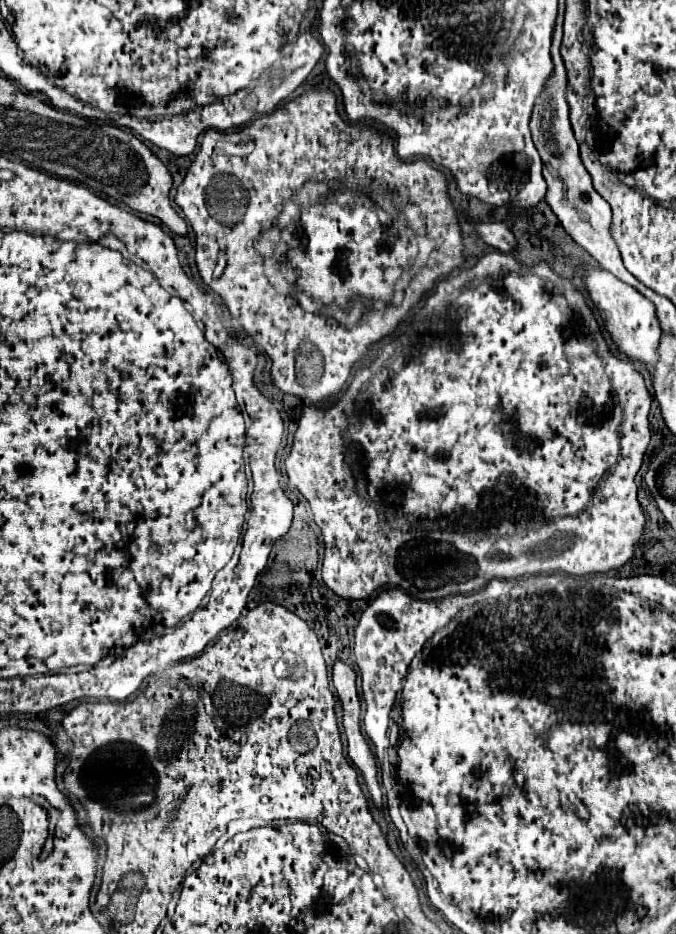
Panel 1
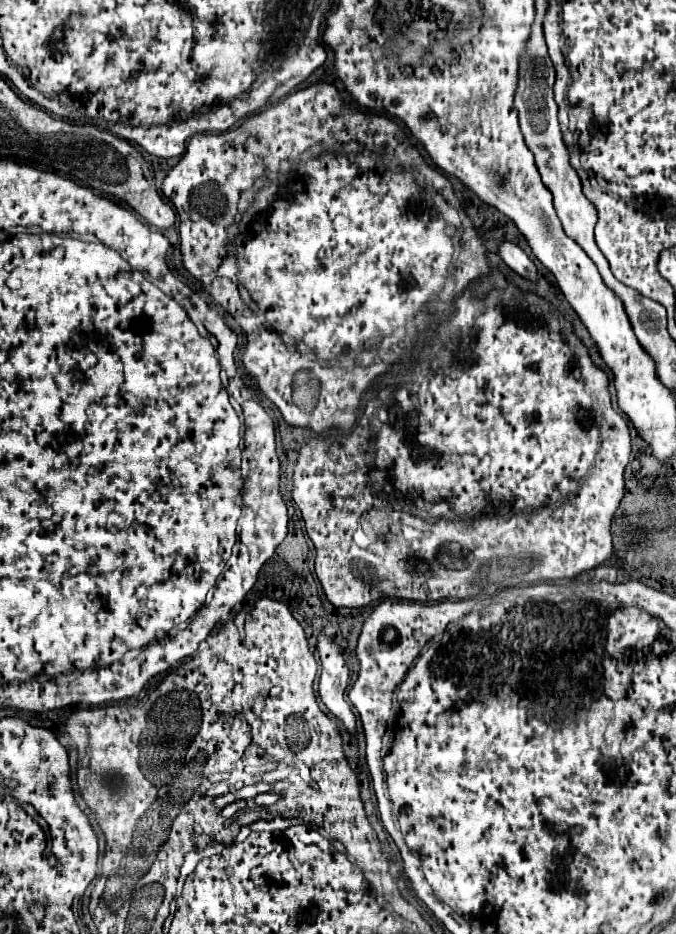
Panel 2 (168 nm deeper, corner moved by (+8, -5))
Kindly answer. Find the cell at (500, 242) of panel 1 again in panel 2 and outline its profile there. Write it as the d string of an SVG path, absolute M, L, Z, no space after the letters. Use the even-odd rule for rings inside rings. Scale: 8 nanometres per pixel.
M504 241L500 243L498 247L498 253L502 257L502 261L512 269L516 271L518 275L534 281L536 279L536 267L534 263L528 259L528 255L516 245L516 243L510 243L510 241Z

